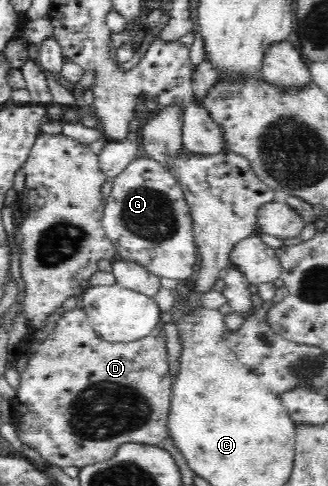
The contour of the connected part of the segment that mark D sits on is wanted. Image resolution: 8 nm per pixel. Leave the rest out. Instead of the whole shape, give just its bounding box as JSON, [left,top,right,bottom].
[16,307,174,468]

